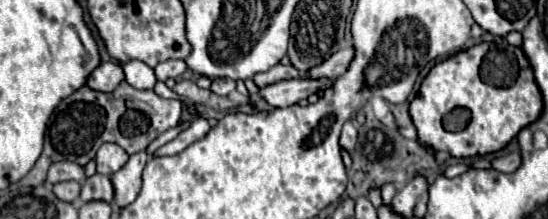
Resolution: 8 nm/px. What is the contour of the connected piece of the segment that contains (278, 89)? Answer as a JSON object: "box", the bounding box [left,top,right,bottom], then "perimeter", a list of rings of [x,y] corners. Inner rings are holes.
{"box":[258,79,332,107],"perimeter":[[[290,79],[290,81],[280,81],[274,85],[266,85],[264,89],[258,91],[258,95],[272,107],[290,107],[302,99],[308,99],[308,95],[316,93],[318,87],[324,89],[332,81],[312,81],[312,79]]]}

